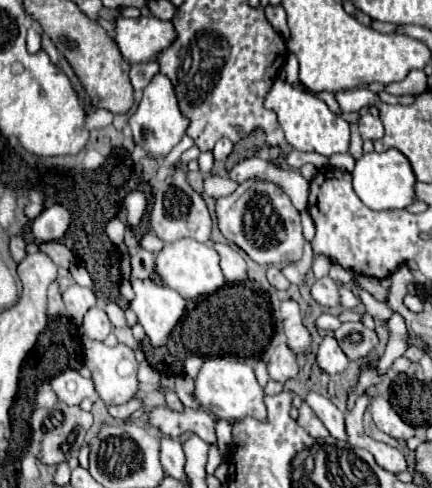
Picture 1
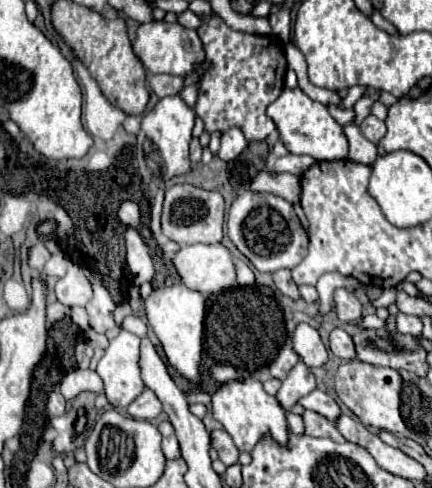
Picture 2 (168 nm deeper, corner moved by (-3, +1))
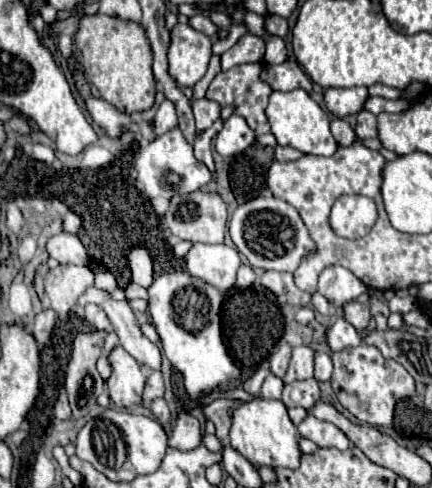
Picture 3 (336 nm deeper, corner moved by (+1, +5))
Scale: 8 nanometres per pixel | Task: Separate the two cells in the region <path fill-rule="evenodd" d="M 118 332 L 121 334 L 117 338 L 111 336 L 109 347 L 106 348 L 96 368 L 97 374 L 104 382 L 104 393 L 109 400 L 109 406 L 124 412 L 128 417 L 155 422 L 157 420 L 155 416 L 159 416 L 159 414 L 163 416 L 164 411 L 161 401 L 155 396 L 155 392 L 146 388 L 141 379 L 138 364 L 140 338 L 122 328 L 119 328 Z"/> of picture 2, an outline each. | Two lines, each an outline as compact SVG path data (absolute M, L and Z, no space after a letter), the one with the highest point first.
M119 328L118 332L121 334L117 338L111 336L109 347L106 348L104 355L99 360L96 372L104 382L104 393L109 400L109 406L124 412L127 406L133 400L136 400L146 387L141 379L141 371L138 364L140 338L136 334L122 328Z
M145 388L142 394L127 406L124 413L128 417L155 422L157 420L155 416L159 416L159 414L163 416L164 411L161 401L155 396L155 392L150 388Z

